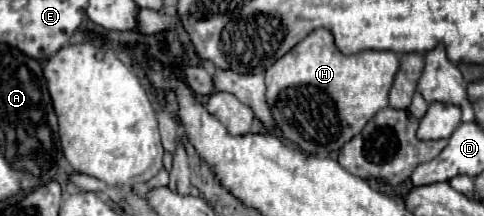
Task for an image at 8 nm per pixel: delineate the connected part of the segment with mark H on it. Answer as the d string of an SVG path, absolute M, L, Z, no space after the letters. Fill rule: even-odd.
M327 29L311 31L265 71L267 101L283 135L311 155L335 155L367 121L387 107L387 95L399 69L393 51L343 55Z

